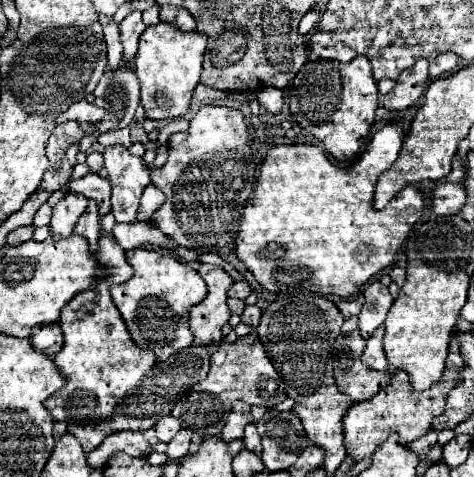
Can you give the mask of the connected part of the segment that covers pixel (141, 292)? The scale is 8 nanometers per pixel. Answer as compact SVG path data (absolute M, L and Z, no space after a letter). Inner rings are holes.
M136 247L126 251L126 259L134 267L134 275L130 281L110 289L112 301L118 307L132 341L144 351L154 351L154 355L164 361L172 353L192 345L188 311L206 297L206 283L190 265L162 251Z

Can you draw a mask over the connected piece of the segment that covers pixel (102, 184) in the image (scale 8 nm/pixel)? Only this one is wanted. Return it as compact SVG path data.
M88 173L82 179L76 179L70 185L72 193L82 193L88 199L94 199L98 203L98 213L100 217L110 213L110 183L106 179L102 179L96 173Z

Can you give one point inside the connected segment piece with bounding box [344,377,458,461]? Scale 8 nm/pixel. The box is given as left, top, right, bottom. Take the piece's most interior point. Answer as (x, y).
(399, 409)

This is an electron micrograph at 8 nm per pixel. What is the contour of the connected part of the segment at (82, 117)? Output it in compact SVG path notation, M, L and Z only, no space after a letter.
M86 99L84 101L78 101L74 103L66 113L62 113L56 121L62 123L62 121L68 121L68 119L76 119L76 121L100 121L104 117L104 109L96 107L94 103L88 103Z

